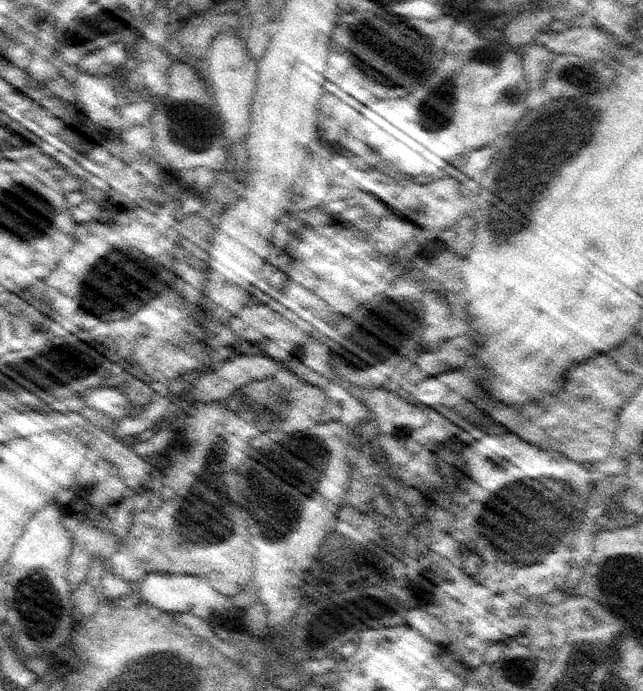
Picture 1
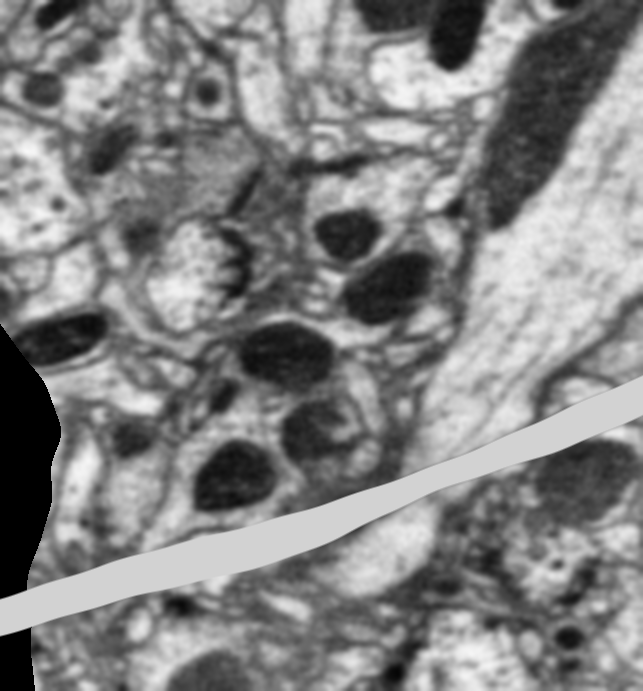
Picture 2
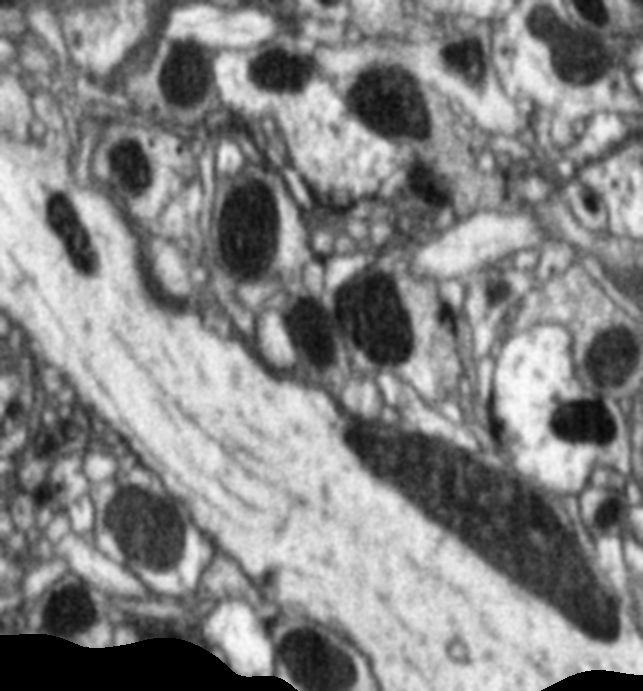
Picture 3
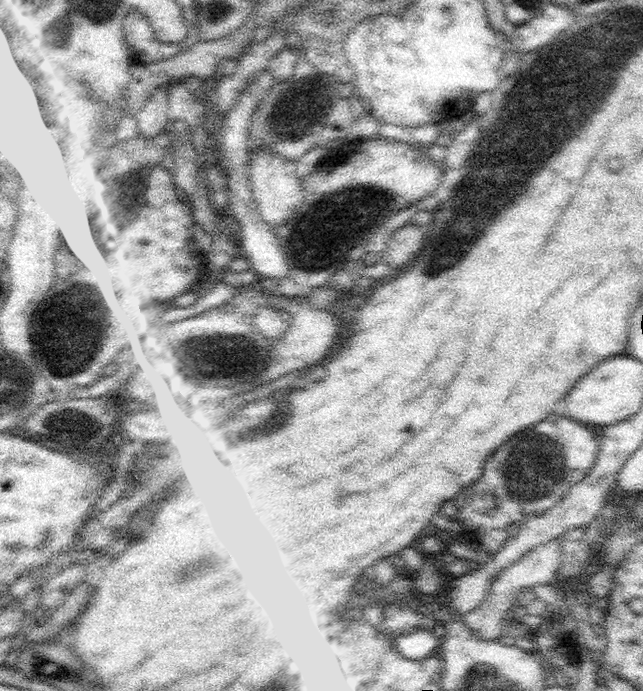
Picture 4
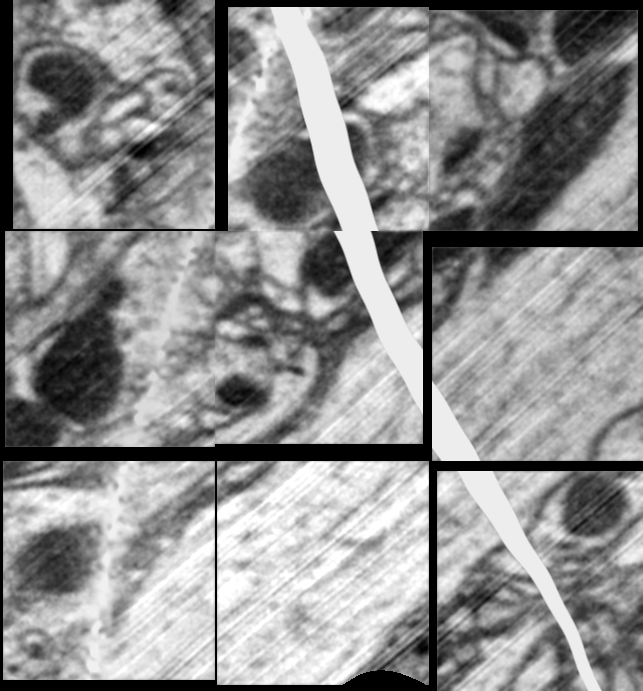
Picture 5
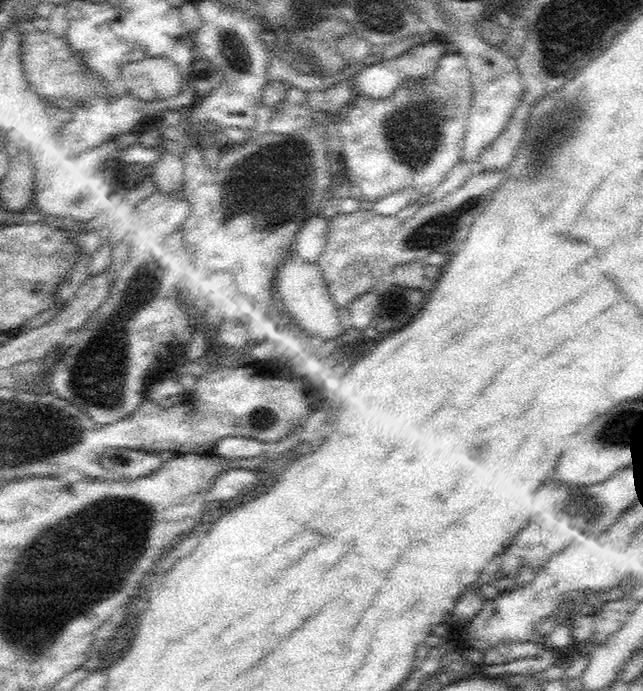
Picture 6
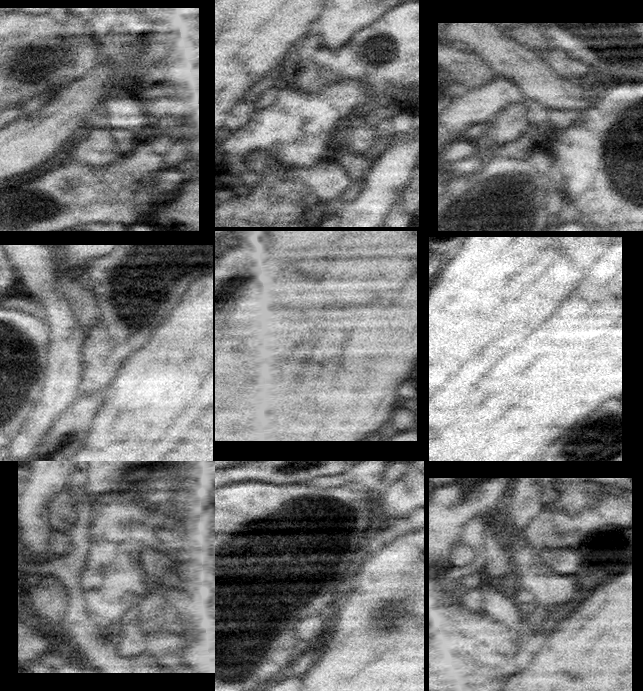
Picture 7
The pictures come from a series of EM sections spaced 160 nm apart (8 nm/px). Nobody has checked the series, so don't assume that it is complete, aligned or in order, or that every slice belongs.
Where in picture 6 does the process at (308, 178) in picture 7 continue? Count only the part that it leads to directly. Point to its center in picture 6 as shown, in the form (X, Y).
(502, 653)

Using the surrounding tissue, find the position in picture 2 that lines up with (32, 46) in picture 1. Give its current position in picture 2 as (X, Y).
(39, 5)

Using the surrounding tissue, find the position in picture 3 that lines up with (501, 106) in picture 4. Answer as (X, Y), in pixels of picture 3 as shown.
(503, 480)

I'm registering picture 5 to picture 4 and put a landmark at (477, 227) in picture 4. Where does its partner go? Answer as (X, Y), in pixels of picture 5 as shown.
(500, 281)

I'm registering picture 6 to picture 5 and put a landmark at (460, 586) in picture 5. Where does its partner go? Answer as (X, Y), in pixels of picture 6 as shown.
(464, 587)

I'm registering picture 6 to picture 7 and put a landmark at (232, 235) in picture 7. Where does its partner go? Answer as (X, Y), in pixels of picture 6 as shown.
(248, 482)

